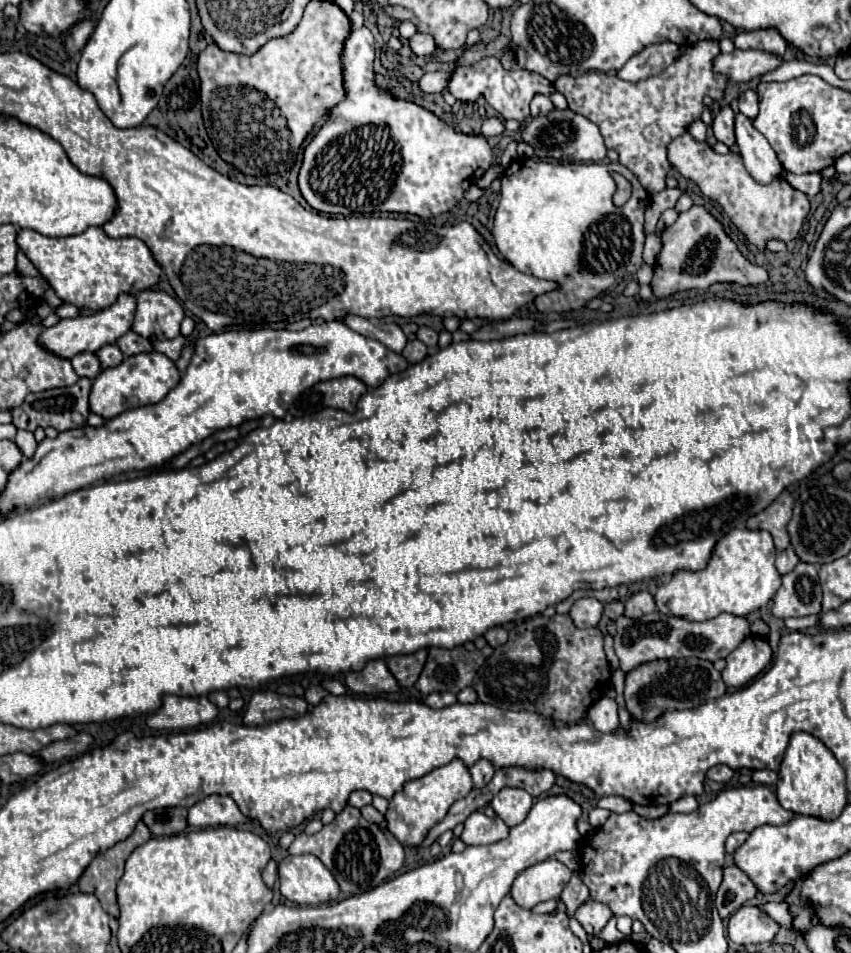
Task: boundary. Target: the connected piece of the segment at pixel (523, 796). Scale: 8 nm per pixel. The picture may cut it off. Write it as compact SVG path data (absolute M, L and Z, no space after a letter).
M502 788L490 802L494 812L512 828L518 826L530 812L534 798L522 788Z

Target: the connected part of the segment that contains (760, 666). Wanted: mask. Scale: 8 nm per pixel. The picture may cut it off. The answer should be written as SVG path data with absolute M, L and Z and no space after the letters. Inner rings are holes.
M748 636L730 656L726 658L726 668L722 670L722 680L730 688L742 688L754 680L772 660L772 650L768 642L760 636Z

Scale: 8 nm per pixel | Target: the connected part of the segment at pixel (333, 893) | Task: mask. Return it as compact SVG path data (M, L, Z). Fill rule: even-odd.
M286 856L278 866L278 874L282 896L294 904L318 906L340 896L338 882L316 856Z

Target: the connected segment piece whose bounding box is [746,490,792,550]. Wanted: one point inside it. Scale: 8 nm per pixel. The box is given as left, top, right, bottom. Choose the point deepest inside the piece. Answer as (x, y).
(774, 519)

